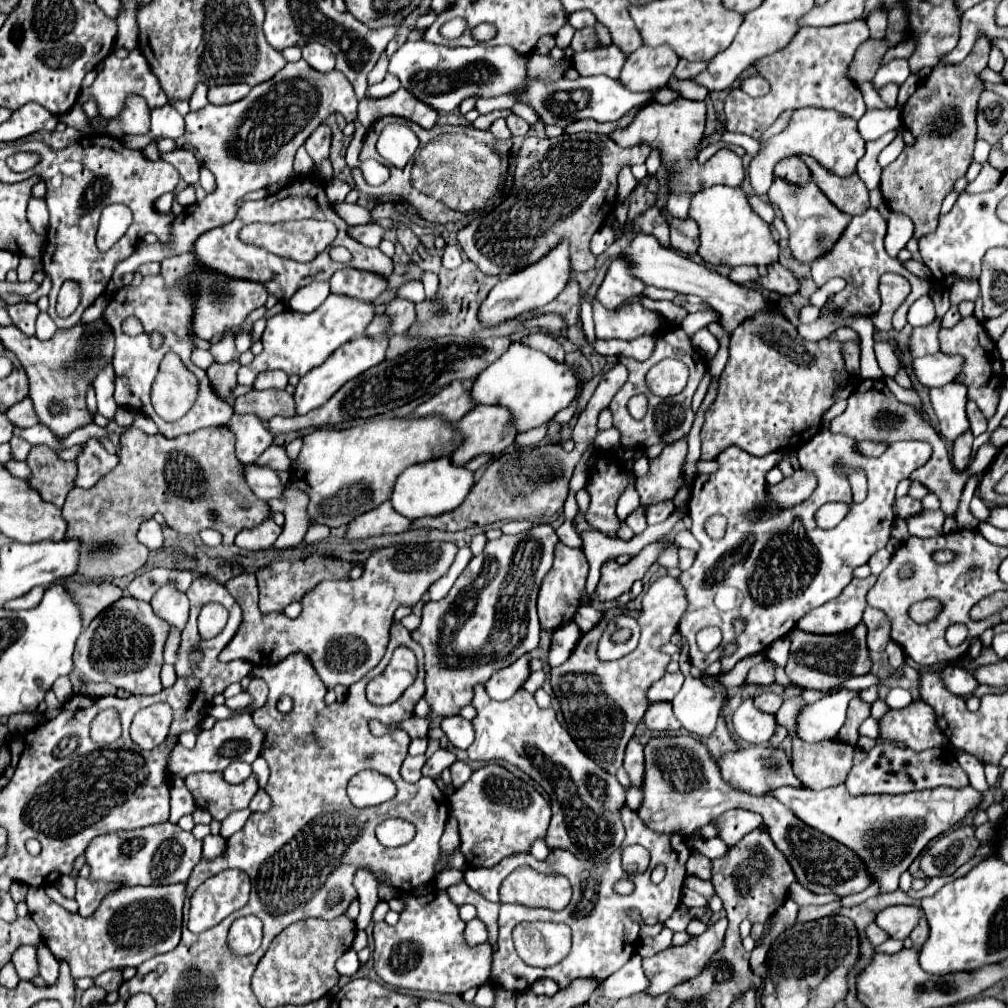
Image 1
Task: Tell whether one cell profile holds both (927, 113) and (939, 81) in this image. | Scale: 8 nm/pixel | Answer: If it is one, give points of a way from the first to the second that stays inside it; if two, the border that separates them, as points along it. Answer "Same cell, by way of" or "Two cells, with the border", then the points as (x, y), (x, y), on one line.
Same cell, by way of (934, 92)

